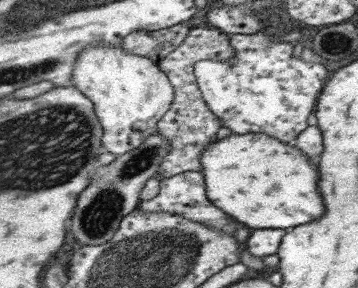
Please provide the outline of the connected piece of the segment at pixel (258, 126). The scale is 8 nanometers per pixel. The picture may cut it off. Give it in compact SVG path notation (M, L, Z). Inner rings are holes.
M266 32L257 34L238 34L231 39L235 54L232 61L203 60L195 66L197 82L209 103L210 110L222 118L224 126L234 134L266 133L280 142L292 142L306 128L306 118L314 112L316 96L328 78L328 70L323 64L312 64L292 56L293 44L282 40L273 42Z

